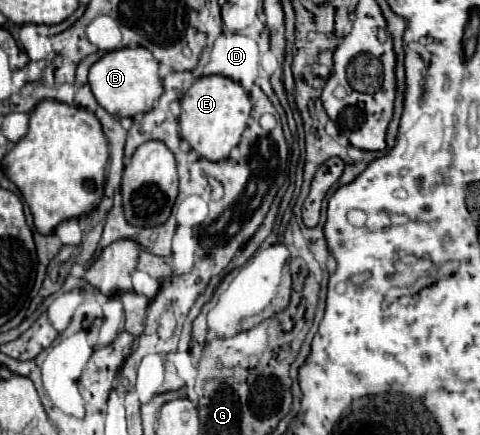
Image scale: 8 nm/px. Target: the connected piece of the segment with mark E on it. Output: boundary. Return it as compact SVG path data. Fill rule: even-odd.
M211 44L202 52L202 78L198 78L190 90L182 96L180 106L180 136L190 144L192 150L210 162L226 160L230 150L240 142L240 136L246 128L252 104L242 86L230 78L216 74L203 76L203 69L210 62Z

